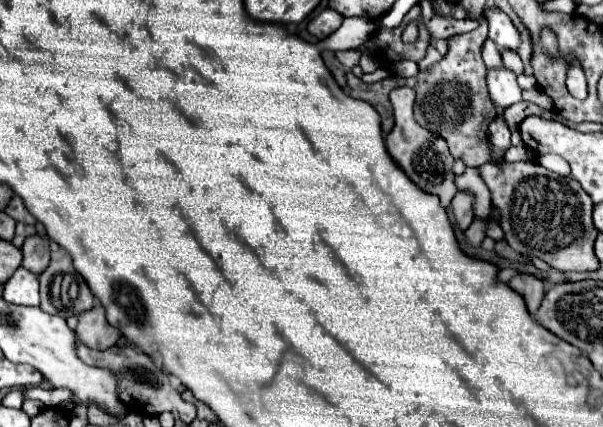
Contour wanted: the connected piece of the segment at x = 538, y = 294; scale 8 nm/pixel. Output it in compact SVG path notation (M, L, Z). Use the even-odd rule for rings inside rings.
M515 275L509 283L507 283L513 291L517 291L523 299L525 299L525 305L527 305L527 311L533 315L541 301L543 301L543 281L541 279L535 279L533 275Z

